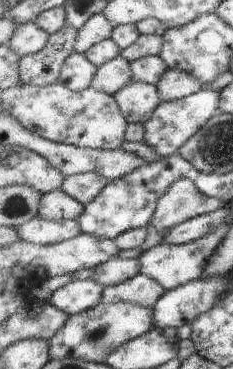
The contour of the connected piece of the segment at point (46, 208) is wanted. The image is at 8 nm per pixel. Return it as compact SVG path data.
M61 189L44 194L40 201L39 216L49 221L64 222L78 220L85 210L84 204Z

